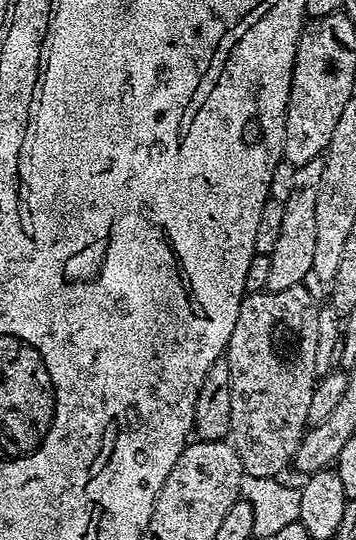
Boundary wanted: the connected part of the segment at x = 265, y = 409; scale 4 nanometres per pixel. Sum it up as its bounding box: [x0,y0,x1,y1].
[226,283,321,478]

